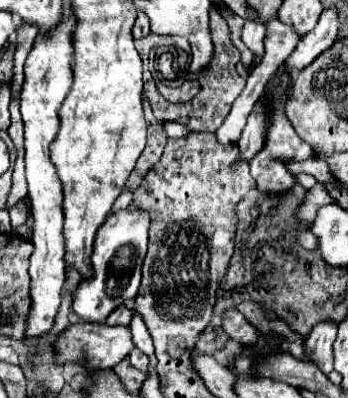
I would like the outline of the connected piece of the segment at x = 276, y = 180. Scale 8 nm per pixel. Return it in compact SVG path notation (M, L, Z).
M277 71L273 77L281 77L281 87L273 89L273 93L269 95L269 107L271 107L271 113L269 113L269 131L267 131L267 141L265 141L265 149L261 153L257 153L253 159L251 159L251 175L255 177L257 181L257 187L261 191L285 191L289 189L293 183L295 183L295 177L287 171L285 167L285 161L287 159L293 159L293 161L305 161L305 159L311 159L315 153L311 149L311 145L307 145L297 133L295 129L291 127L289 119L285 117L285 103L289 99L289 91L285 89L287 87L287 75L285 71Z

